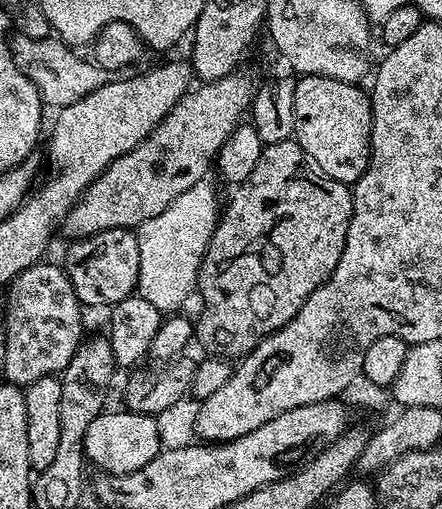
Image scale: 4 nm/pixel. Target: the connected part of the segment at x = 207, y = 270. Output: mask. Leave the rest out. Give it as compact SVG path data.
M295 139L265 144L254 170L250 170L250 178L246 178L242 183L235 185L231 192L232 197L229 198L228 205L225 208L223 205L222 211L219 213L212 241L206 250L204 261L200 264L200 279L198 281L198 296L204 299L204 309L200 312L200 324L204 327L204 333L201 334L200 340L204 343L205 350L208 351L205 353L216 358L233 358L232 356L243 358L247 356L266 337L274 334L282 326L286 326L286 322L290 322L294 318L294 314L298 314L300 303L319 284L326 283L332 271L338 266L338 258L342 258L342 250L346 242L346 230L350 226L350 218L352 217L351 187L330 178L330 174L322 174L322 170L318 170L314 161L309 156L304 155Z

